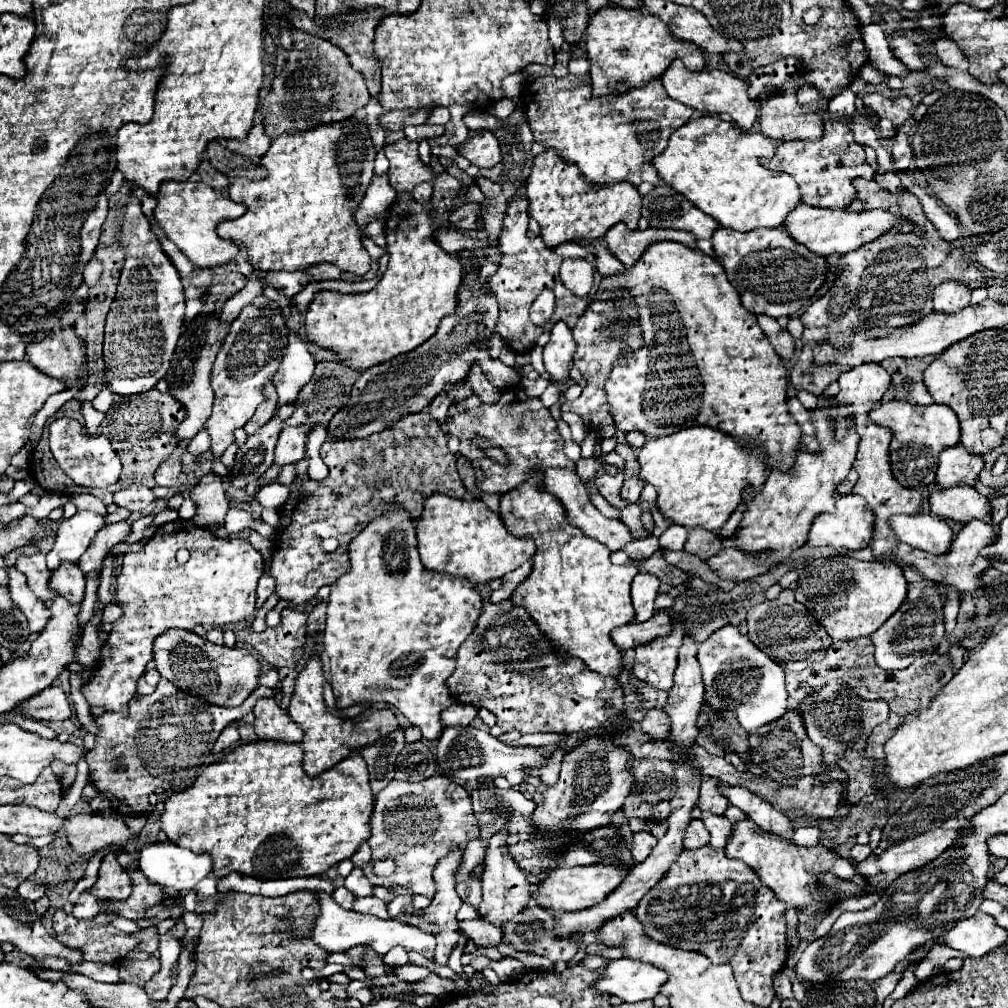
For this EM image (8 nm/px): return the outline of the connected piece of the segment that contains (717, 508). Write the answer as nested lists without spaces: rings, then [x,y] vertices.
[[[689,426],[681,428],[675,434],[661,436],[661,438],[649,438],[639,450],[637,450],[637,462],[641,466],[639,478],[653,484],[657,490],[657,506],[665,518],[669,518],[675,524],[687,526],[687,528],[705,528],[705,530],[719,530],[731,512],[737,508],[737,504],[743,500],[743,492],[747,486],[753,486],[755,492],[761,490],[761,484],[767,478],[767,454],[757,444],[747,444],[731,434],[725,434],[721,430],[713,430],[711,426]]]

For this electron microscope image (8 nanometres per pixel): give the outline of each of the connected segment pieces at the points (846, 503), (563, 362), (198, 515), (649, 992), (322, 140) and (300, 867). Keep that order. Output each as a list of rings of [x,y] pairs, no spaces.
[[[837,494],[837,514],[819,514],[809,530],[807,546],[865,548],[873,532],[873,512],[857,494]]]
[[[555,322],[551,328],[551,338],[543,348],[545,370],[553,380],[569,380],[569,364],[573,360],[573,354],[577,352],[575,346],[577,344],[573,342],[571,328],[565,322]]]
[[[207,474],[201,478],[201,482],[191,490],[191,500],[195,502],[195,516],[191,522],[195,526],[209,526],[225,524],[225,516],[229,510],[229,500],[225,498],[223,482],[217,474]]]
[[[621,958],[607,962],[603,976],[595,982],[595,988],[605,994],[615,994],[623,1002],[641,1002],[655,998],[665,980],[667,974],[655,966]]]
[[[347,118],[345,122],[331,122],[329,126],[315,126],[311,130],[297,130],[297,134],[281,134],[271,142],[271,148],[261,156],[259,166],[267,170],[263,180],[241,180],[229,186],[229,198],[247,206],[247,214],[237,220],[221,222],[217,234],[241,242],[249,250],[249,262],[257,270],[303,270],[309,264],[333,262],[341,270],[363,276],[371,266],[371,256],[363,246],[363,234],[353,218],[353,210],[361,204],[365,190],[373,178],[375,146],[369,126],[361,118]]]
[[[257,740],[237,746],[219,762],[205,766],[201,776],[189,788],[165,800],[161,830],[177,846],[193,852],[209,852],[213,856],[213,872],[217,878],[223,878],[229,872],[241,872],[265,880],[317,876],[327,872],[341,860],[351,858],[359,846],[369,840],[369,816],[375,798],[369,786],[365,760],[357,750],[321,776],[313,778],[305,774],[301,754],[301,746],[293,742]]]

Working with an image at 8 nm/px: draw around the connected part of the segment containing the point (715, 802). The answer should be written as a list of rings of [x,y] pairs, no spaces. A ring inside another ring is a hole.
[[[705,778],[701,784],[701,796],[699,796],[699,810],[701,812],[713,812],[723,814],[729,806],[729,800],[717,792],[717,780]]]

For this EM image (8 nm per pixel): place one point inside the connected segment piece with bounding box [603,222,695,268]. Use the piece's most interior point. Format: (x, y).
(627, 245)

